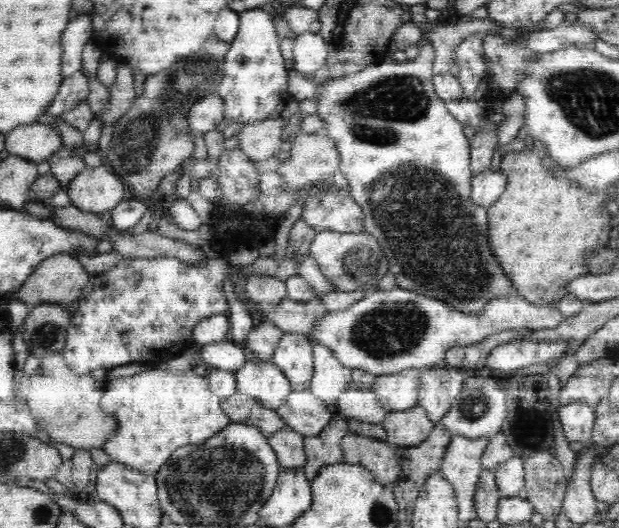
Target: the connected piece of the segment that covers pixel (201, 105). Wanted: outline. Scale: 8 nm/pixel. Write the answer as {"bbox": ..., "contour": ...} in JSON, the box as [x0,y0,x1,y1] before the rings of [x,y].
{"bbox":[187,94,225,133],"contour":[[[216,94],[204,95],[189,110],[187,122],[196,133],[216,131],[216,126],[224,122],[225,111],[223,100]]]}

